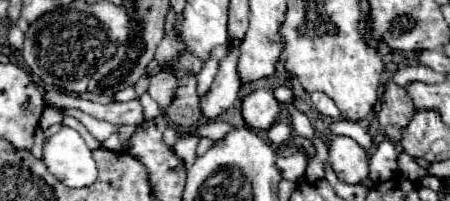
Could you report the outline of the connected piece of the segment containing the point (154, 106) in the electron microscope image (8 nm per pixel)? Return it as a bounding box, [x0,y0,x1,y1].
[140,93,162,119]

